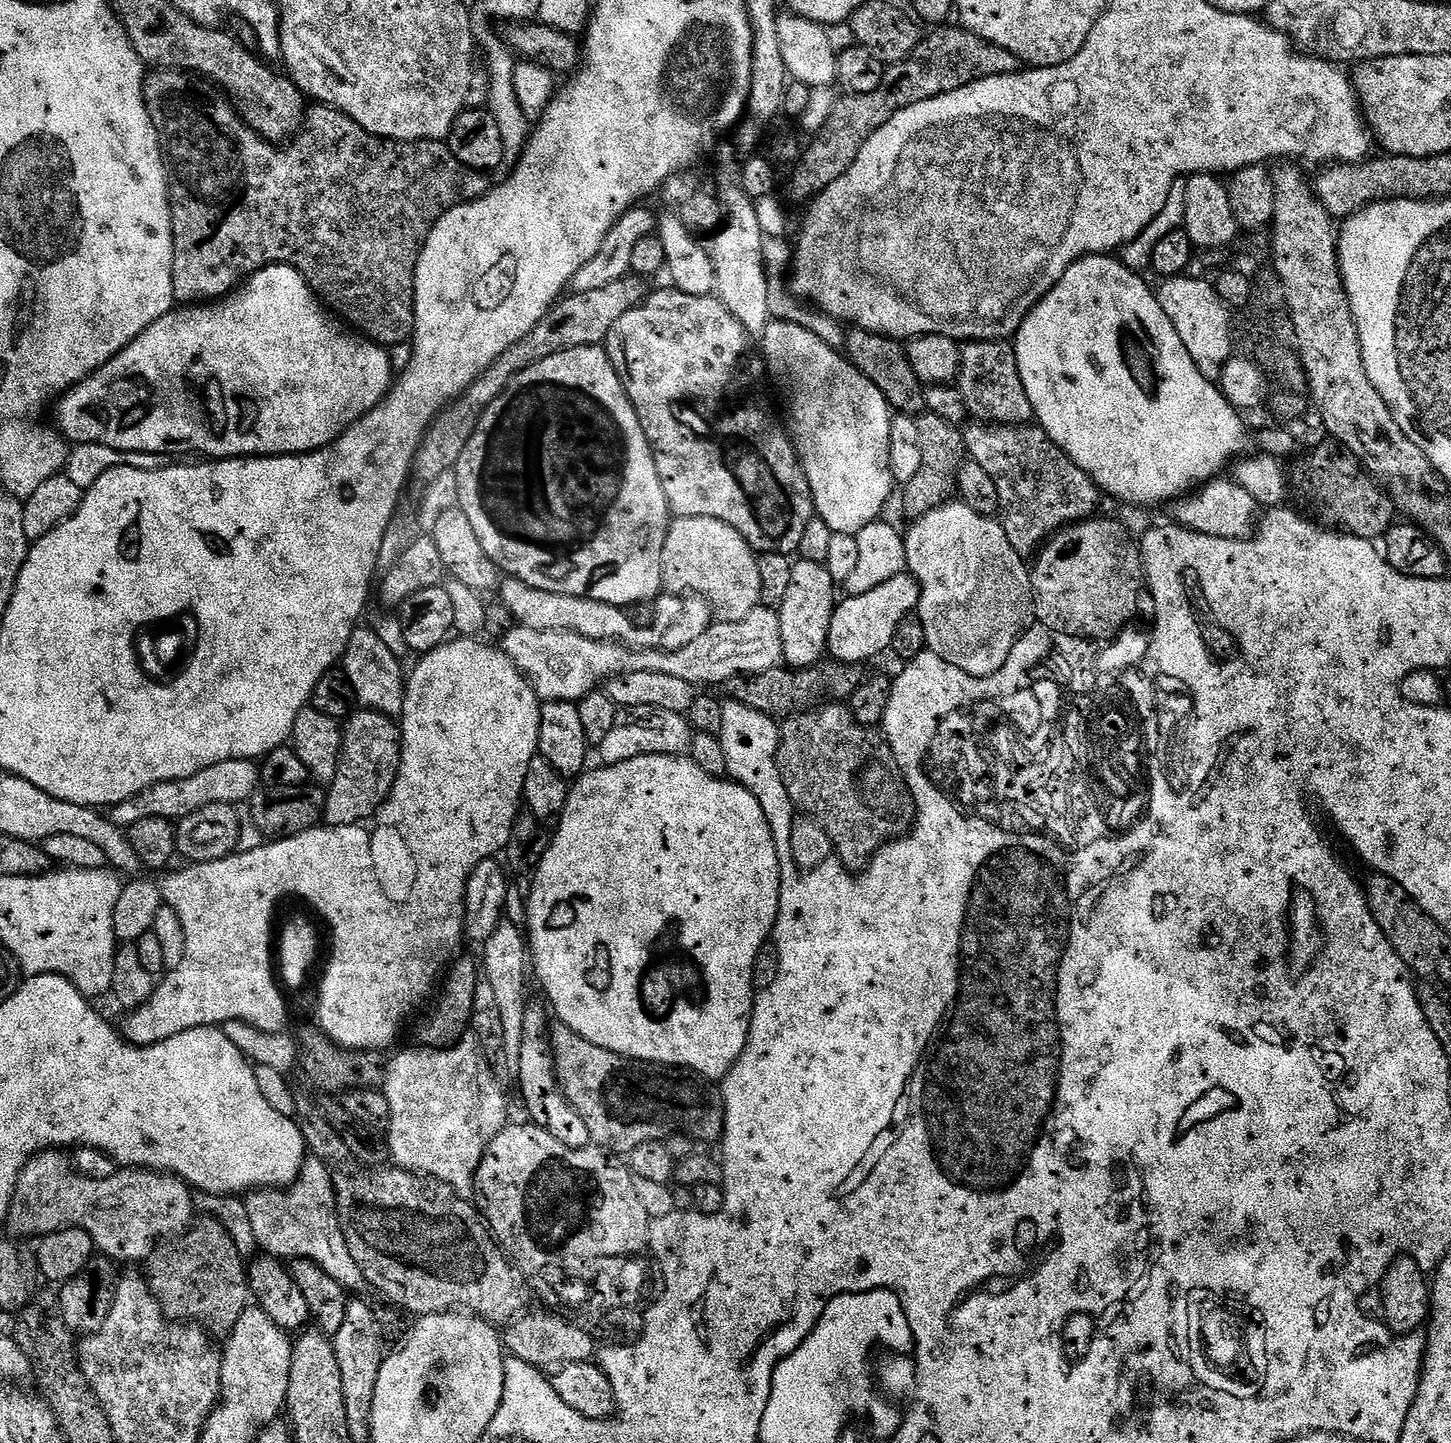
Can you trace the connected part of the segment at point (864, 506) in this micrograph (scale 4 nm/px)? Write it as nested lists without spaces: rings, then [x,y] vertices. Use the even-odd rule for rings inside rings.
[[[773,319],[769,323],[768,329],[764,331],[762,337],[764,343],[764,352],[762,348],[762,359],[766,365],[766,372],[769,377],[776,379],[776,388],[780,391],[780,396],[784,399],[784,408],[788,411],[788,424],[786,420],[786,428],[790,433],[792,447],[796,449],[796,459],[803,468],[806,478],[810,482],[810,490],[812,491],[812,506],[815,515],[822,521],[826,522],[826,526],[830,526],[830,530],[838,534],[850,534],[855,536],[866,526],[877,523],[881,519],[880,516],[884,512],[884,507],[888,504],[888,499],[892,496],[892,416],[893,413],[888,407],[886,398],[882,394],[882,390],[878,390],[878,386],[874,386],[874,382],[870,382],[863,376],[854,365],[849,362],[839,351],[826,346],[822,339],[815,337],[808,330],[804,330],[802,326],[792,324],[789,321]]]

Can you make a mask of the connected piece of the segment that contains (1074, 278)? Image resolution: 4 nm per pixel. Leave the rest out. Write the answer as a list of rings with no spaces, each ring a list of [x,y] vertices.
[[[1105,254],[1076,260],[1068,267],[1066,274],[1062,274],[1058,283],[1033,306],[1032,313],[1024,319],[1014,337],[1018,374],[1022,374],[1022,386],[1026,386],[1026,398],[1030,398],[1035,423],[1095,482],[1105,497],[1113,496],[1124,504],[1137,504],[1140,508],[1152,508],[1155,504],[1168,506],[1173,500],[1199,489],[1205,482],[1217,479],[1228,463],[1229,467],[1237,458],[1243,457],[1249,451],[1248,428],[1240,417],[1243,415],[1224,397],[1219,387],[1207,380],[1202,370],[1198,370],[1194,358],[1190,358],[1186,346],[1182,346],[1182,338],[1178,338],[1174,322],[1166,318],[1166,310],[1162,310],[1156,292],[1148,289],[1142,277],[1135,276],[1116,258],[1115,255]]]

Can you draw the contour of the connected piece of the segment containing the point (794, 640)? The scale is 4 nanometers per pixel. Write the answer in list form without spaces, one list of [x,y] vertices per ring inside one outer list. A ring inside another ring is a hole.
[[[797,559],[792,565],[790,586],[786,589],[786,598],[778,609],[780,629],[782,630],[783,663],[795,670],[811,668],[821,663],[828,651],[830,618],[838,603],[838,585],[832,581],[823,564]]]

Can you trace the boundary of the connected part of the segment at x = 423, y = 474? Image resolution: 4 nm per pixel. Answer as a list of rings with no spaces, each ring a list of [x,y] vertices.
[[[629,274],[618,278],[618,282],[610,282],[598,290],[586,290],[575,294],[568,294],[557,303],[552,311],[542,318],[506,354],[502,354],[486,369],[486,371],[463,392],[453,404],[448,405],[437,416],[436,421],[426,429],[422,442],[418,446],[416,456],[412,459],[412,476],[421,480],[421,485],[433,484],[439,476],[452,472],[455,464],[462,458],[462,450],[470,442],[475,427],[478,426],[482,414],[486,414],[487,407],[510,385],[511,380],[522,370],[542,362],[559,352],[574,350],[575,348],[595,348],[603,345],[608,338],[610,326],[622,318],[622,314],[630,314],[634,306],[641,304],[650,294],[649,281],[643,276]]]

